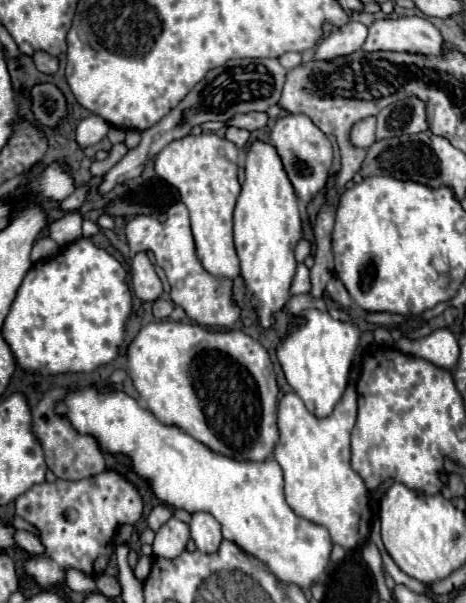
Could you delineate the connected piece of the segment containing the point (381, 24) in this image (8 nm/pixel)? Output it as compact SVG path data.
M387 18L375 20L363 44L365 52L393 50L393 52L419 52L441 54L443 38L439 30L425 18Z

